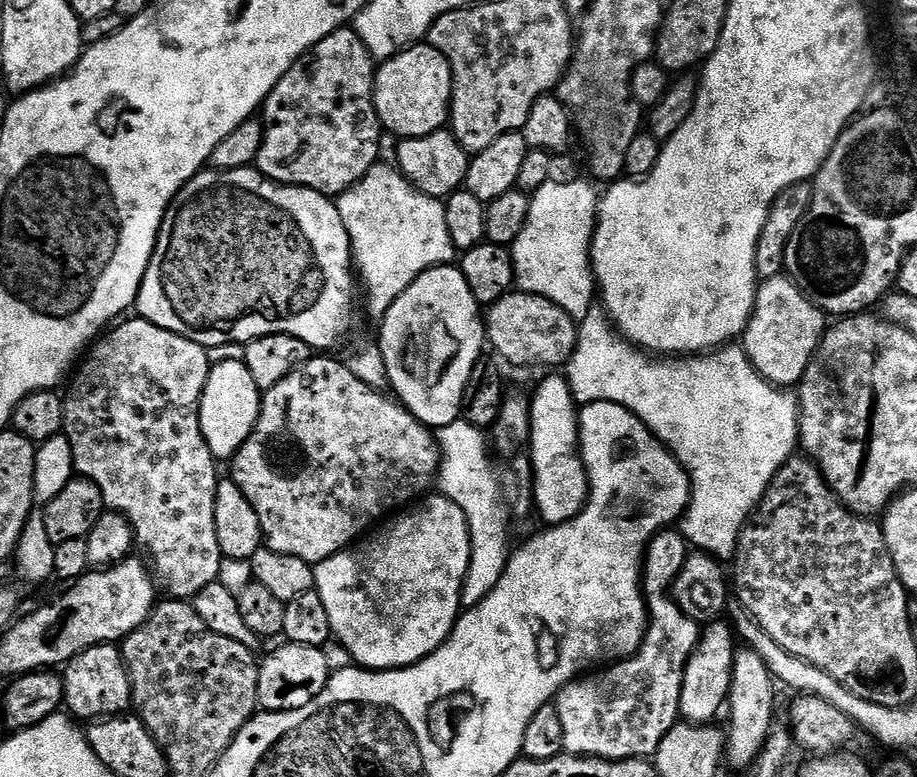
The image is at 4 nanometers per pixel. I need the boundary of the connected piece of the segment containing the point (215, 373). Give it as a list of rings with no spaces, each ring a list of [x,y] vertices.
[[[243,360],[213,364],[200,403],[200,425],[204,441],[217,461],[231,461],[236,451],[250,438],[260,418],[261,405],[262,389],[254,382],[254,374],[250,374]]]

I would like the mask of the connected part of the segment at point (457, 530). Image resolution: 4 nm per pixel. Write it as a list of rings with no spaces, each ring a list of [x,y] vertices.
[[[443,494],[432,495],[425,495],[419,502],[397,511],[355,546],[344,548],[315,565],[314,591],[322,598],[326,614],[330,614],[333,637],[343,644],[359,667],[387,670],[418,663],[446,642],[462,611],[460,595],[472,550],[470,526],[462,506],[450,502]]]

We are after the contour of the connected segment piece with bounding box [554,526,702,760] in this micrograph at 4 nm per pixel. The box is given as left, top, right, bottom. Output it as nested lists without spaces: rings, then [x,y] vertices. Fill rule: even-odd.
[[[669,526],[652,538],[642,569],[648,606],[648,629],[642,646],[628,659],[605,667],[608,668],[605,672],[581,675],[557,694],[554,703],[558,718],[562,718],[567,755],[597,756],[603,760],[652,758],[662,738],[678,722],[684,667],[698,646],[702,631],[701,625],[687,616],[669,595],[689,553],[688,541],[675,527]]]

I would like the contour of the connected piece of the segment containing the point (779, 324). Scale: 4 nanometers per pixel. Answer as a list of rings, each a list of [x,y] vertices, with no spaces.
[[[786,274],[765,276],[756,289],[752,317],[742,333],[742,347],[754,370],[778,388],[799,385],[807,364],[834,323],[834,312],[809,285],[799,288]]]

